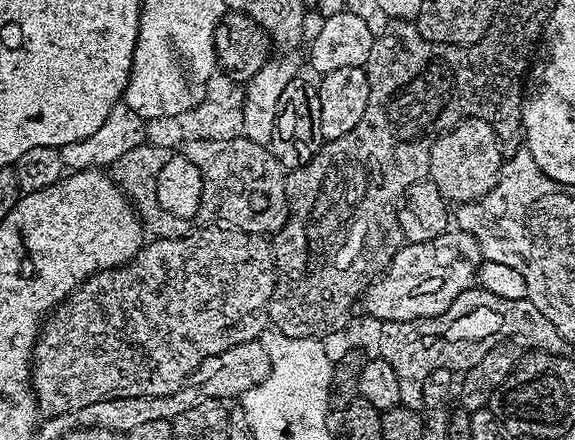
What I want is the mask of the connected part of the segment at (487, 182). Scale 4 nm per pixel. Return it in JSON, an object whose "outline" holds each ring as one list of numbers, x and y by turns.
{"outline":[[461,120,442,131,431,146,428,179,433,181,446,201,460,206,482,200,495,187,501,176,502,163,503,149,492,124,485,120]]}

